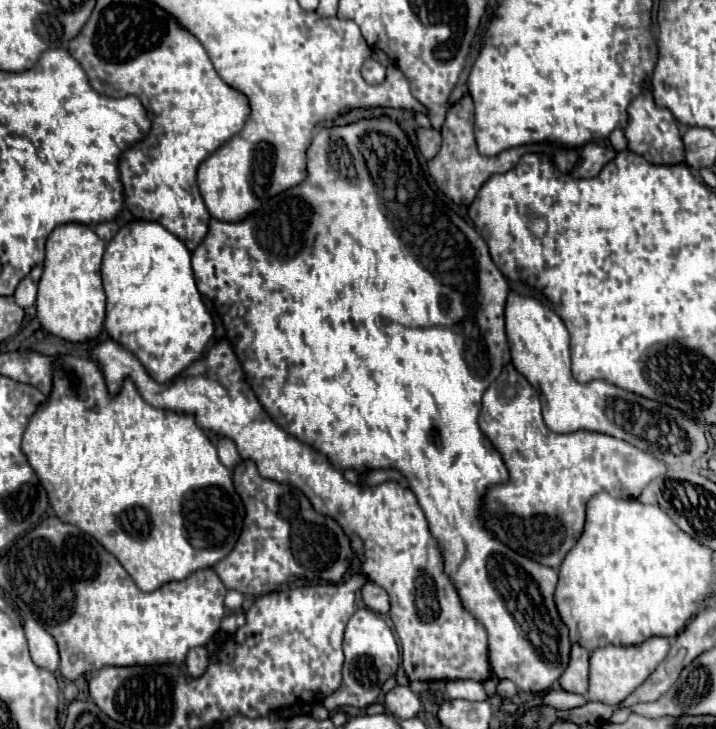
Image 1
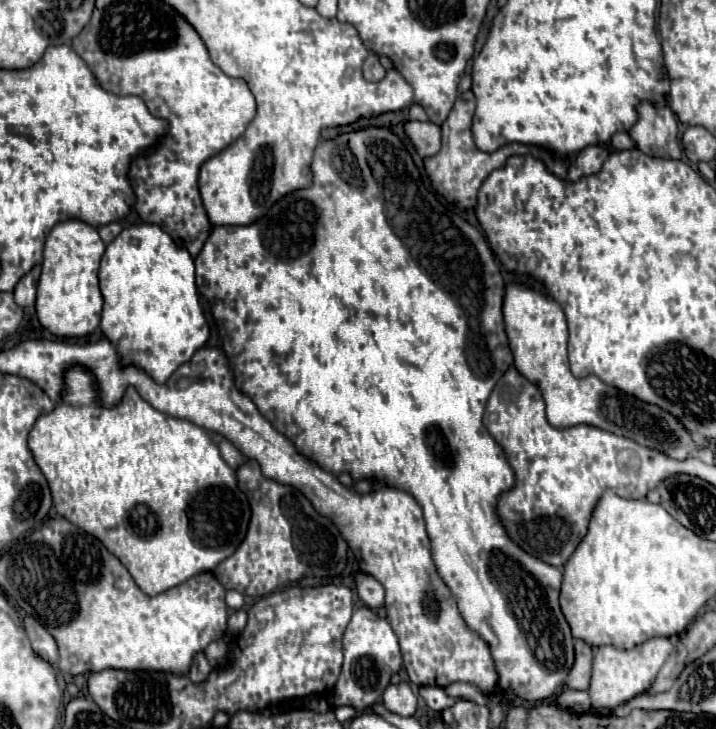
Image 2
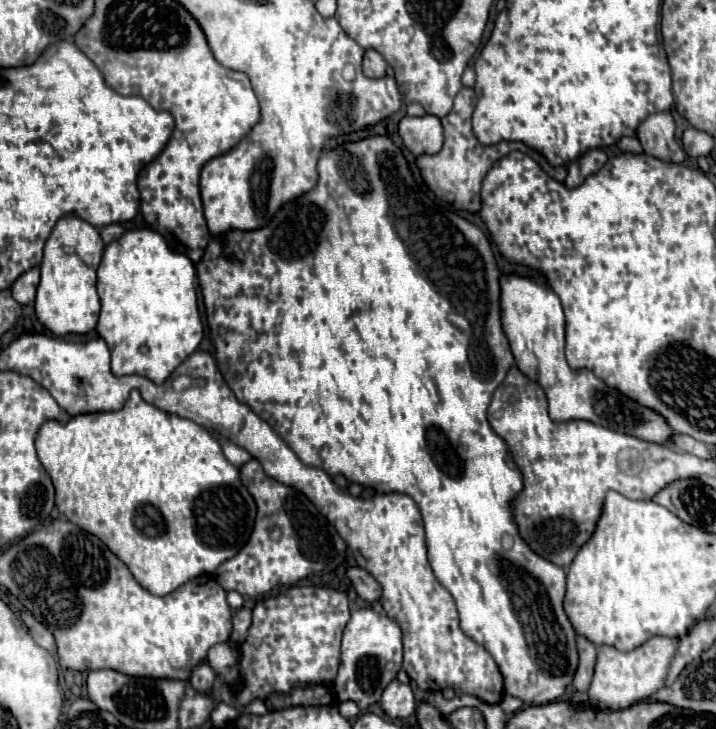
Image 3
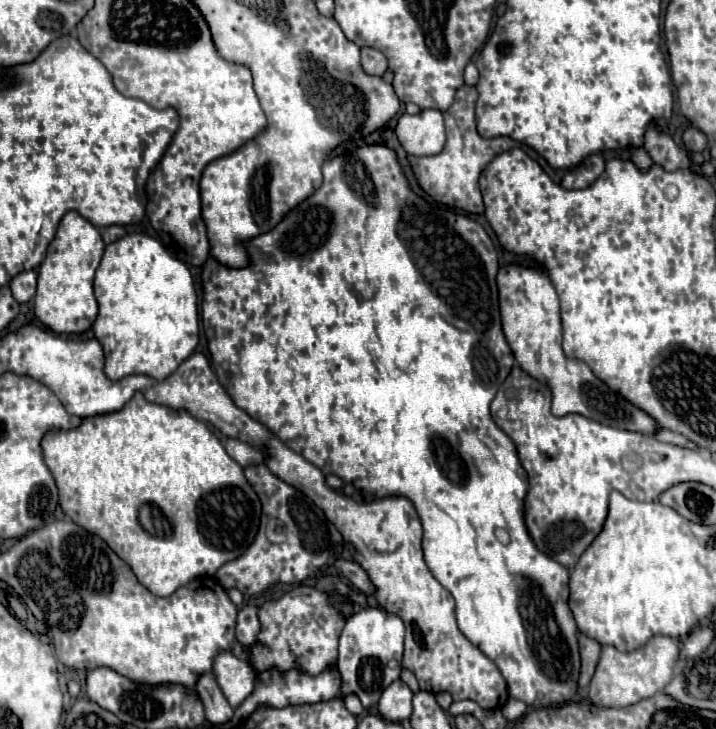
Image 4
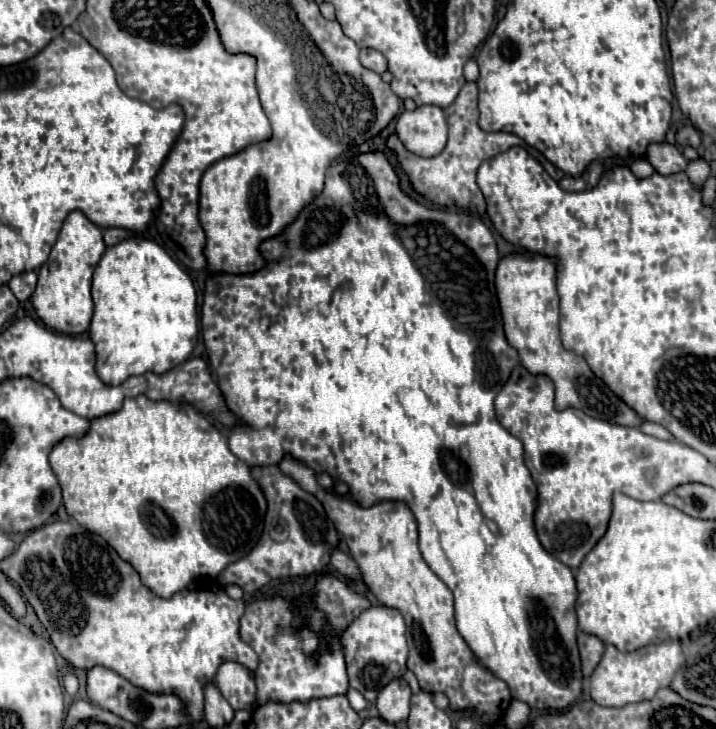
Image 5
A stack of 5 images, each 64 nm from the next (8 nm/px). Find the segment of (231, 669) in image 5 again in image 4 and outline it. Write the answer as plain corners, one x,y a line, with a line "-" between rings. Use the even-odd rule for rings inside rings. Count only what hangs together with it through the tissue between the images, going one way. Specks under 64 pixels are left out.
224,650
214,656
212,672
226,696
226,700
236,708
254,690
254,670
248,662
236,658
232,652

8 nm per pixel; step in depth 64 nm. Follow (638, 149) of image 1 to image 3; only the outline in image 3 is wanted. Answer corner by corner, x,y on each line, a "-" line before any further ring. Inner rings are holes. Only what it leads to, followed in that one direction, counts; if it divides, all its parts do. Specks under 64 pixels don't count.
660,112
660,114
648,116
638,126
636,138
640,140
640,144
648,156
656,156
656,158
668,160
668,162
684,162
686,154
678,146
674,132
676,132
676,124
674,124
672,114

